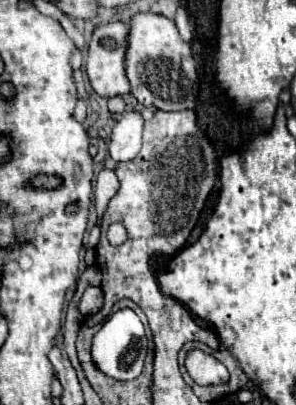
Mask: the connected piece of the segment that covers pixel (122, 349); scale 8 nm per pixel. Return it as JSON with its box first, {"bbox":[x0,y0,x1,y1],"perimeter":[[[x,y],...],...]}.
{"bbox":[90,309,148,381],"perimeter":[[[118,309],[100,325],[96,335],[92,337],[90,355],[96,369],[102,371],[104,375],[112,379],[120,379],[120,381],[132,381],[140,375],[144,367],[146,349],[148,349],[148,339],[146,339],[140,317],[132,309]]]}

